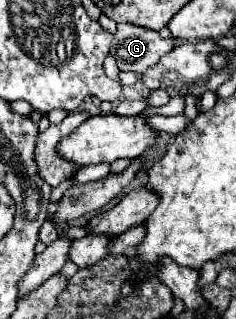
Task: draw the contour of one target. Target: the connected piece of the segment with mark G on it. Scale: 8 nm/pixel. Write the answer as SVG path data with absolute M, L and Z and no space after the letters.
M117 24L111 56L117 60L119 70L131 70L141 76L141 72L157 64L173 46L173 38L161 38L155 30L135 24Z

